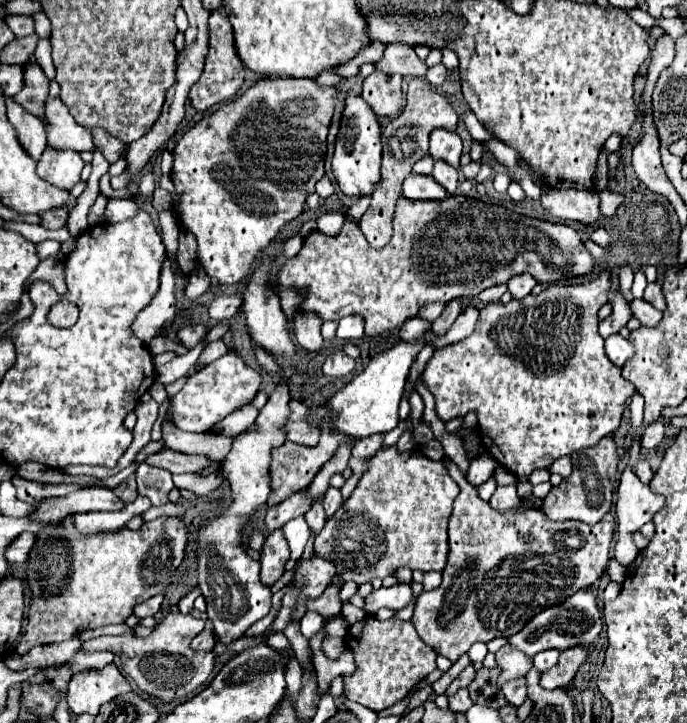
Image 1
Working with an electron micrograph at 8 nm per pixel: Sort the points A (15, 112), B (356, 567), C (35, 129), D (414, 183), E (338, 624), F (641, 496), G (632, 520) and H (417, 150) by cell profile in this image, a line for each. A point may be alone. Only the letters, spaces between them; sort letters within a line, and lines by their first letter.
A C
B
D
E
F G
H

